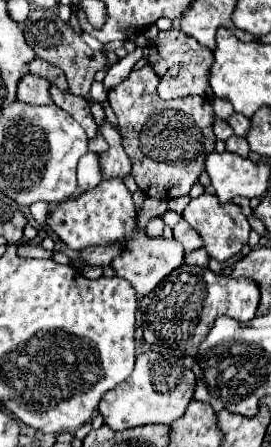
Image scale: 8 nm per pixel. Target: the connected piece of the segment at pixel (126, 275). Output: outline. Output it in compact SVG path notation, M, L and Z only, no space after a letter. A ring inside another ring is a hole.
M109 179L97 189L89 189L89 193L81 193L61 205L55 205L47 215L47 227L69 247L69 249L85 249L93 245L109 245L125 241L119 257L111 261L113 271L119 277L129 281L139 295L149 295L171 271L183 265L183 245L175 239L155 237L151 239L145 229L137 225L137 205L133 203L131 191L125 187L123 179Z

